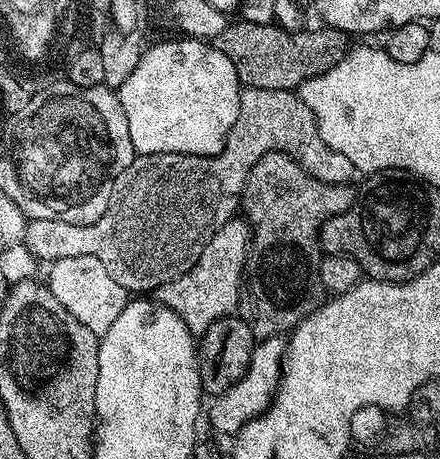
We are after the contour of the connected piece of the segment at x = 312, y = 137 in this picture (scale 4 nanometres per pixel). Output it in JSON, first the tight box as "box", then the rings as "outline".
{"box":[23,87,358,293],"outline":[[[245,87],[239,101],[239,117],[225,139],[223,149],[217,155],[188,155],[187,153],[151,153],[137,155],[123,169],[115,181],[107,213],[99,221],[87,225],[75,225],[67,221],[50,219],[29,219],[25,228],[23,244],[42,264],[51,265],[63,257],[95,257],[103,261],[107,273],[123,285],[129,293],[153,293],[165,283],[187,273],[199,261],[207,241],[224,225],[227,213],[233,213],[239,207],[239,200],[246,190],[249,175],[260,156],[281,151],[297,161],[297,164],[311,177],[328,183],[354,182],[353,175],[358,174],[357,167],[351,165],[348,157],[343,157],[323,141],[317,123],[313,120],[311,109],[301,100],[296,90],[280,91]]]}

